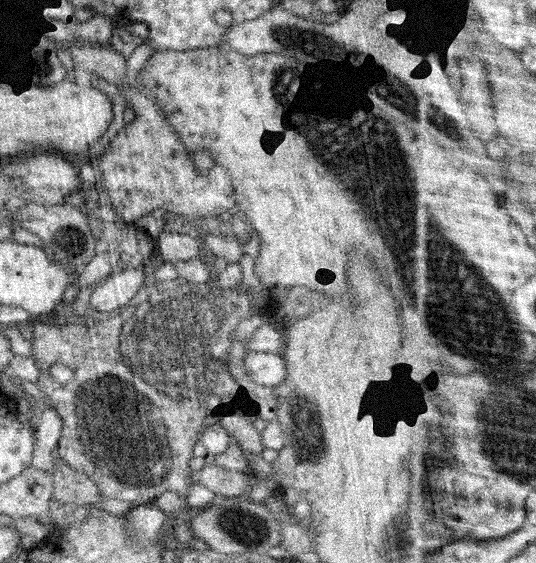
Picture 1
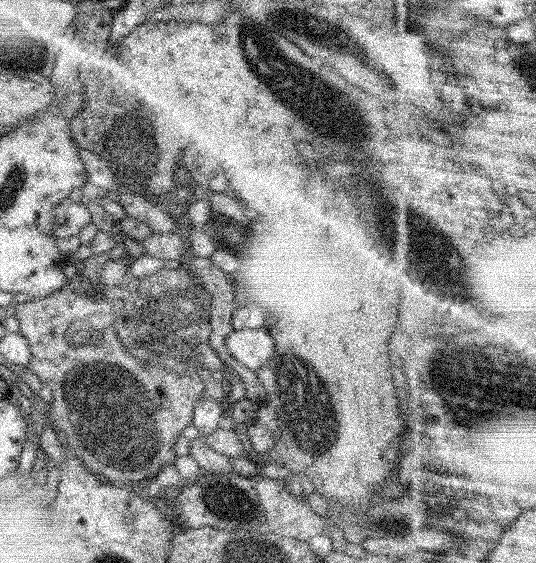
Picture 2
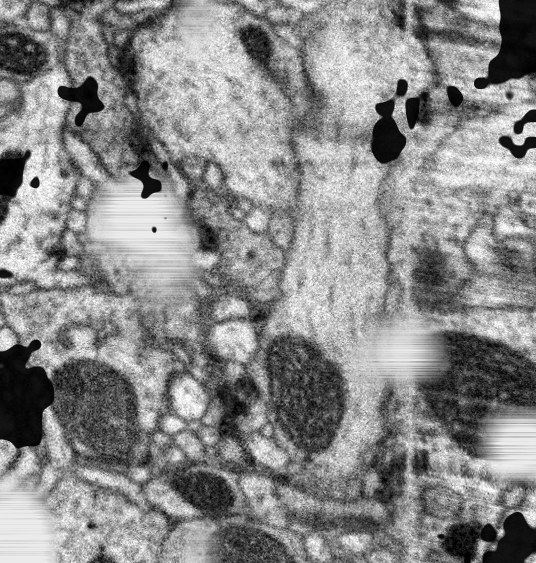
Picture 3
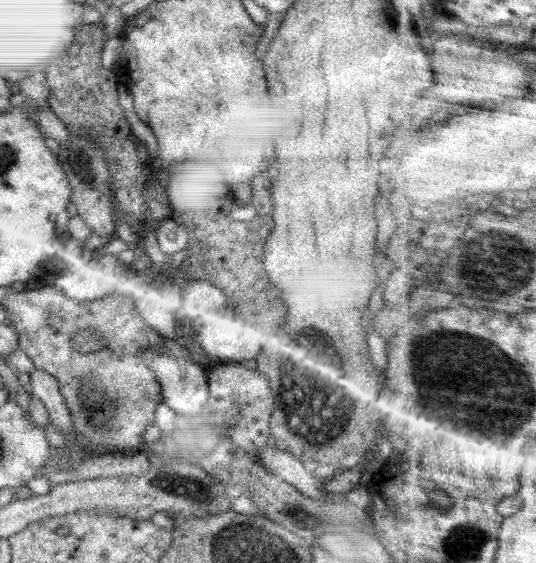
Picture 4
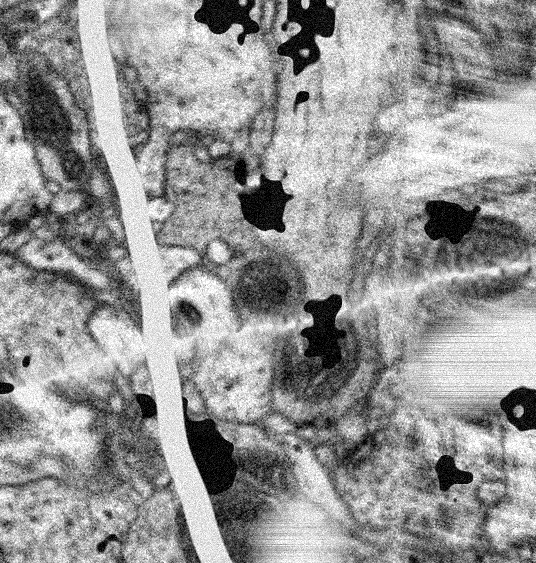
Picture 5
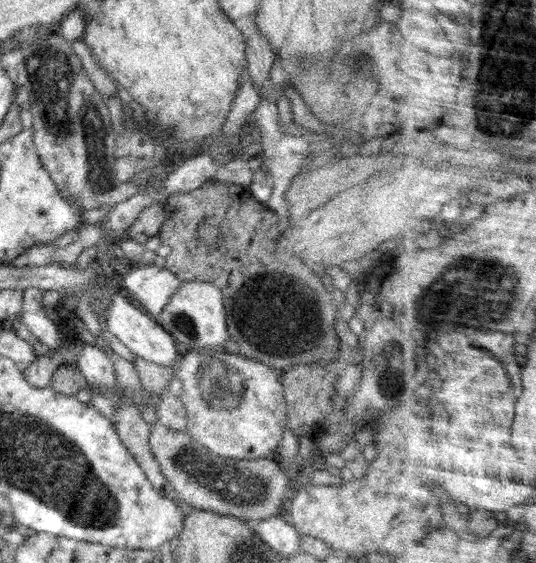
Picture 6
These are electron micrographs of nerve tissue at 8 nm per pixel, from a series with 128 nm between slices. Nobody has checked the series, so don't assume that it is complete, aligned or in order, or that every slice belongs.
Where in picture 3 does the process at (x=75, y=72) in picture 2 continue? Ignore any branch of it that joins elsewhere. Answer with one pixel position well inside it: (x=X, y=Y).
(x=15, y=208)

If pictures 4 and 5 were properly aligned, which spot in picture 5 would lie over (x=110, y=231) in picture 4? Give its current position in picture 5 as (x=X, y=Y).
(x=84, y=204)

